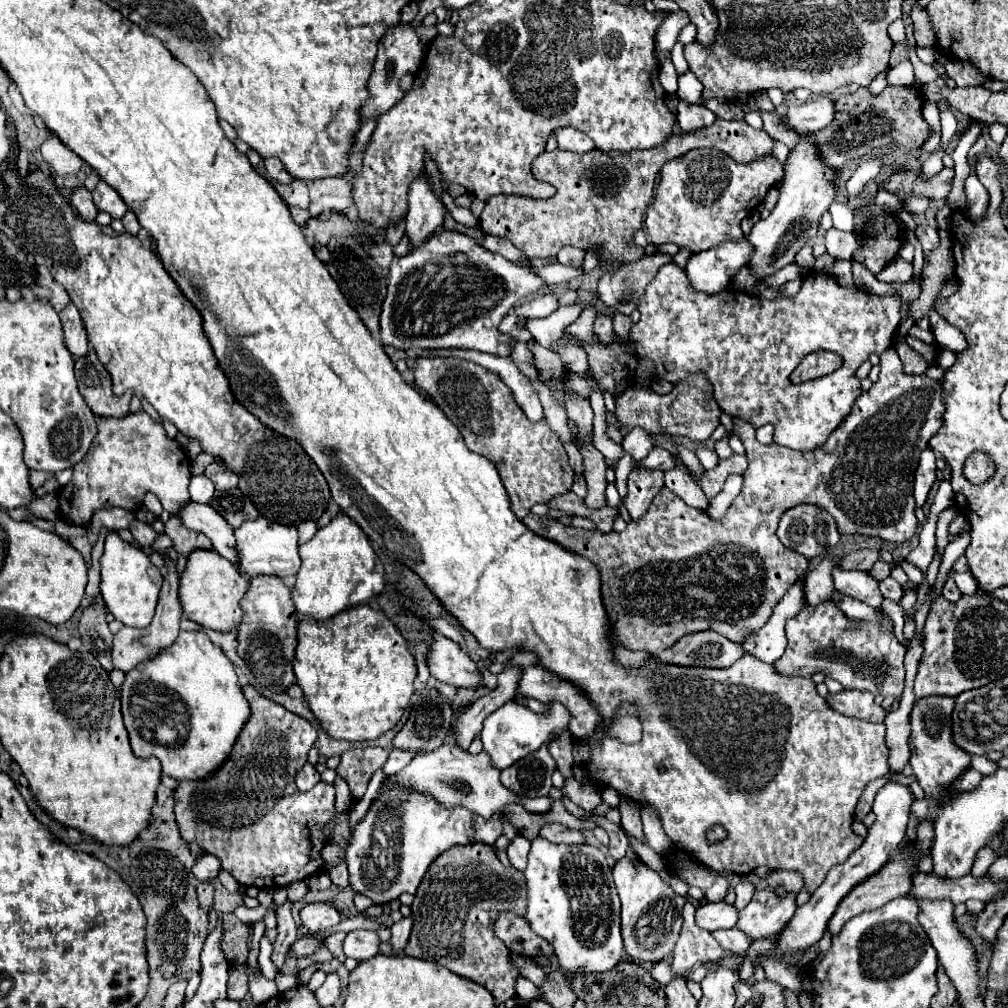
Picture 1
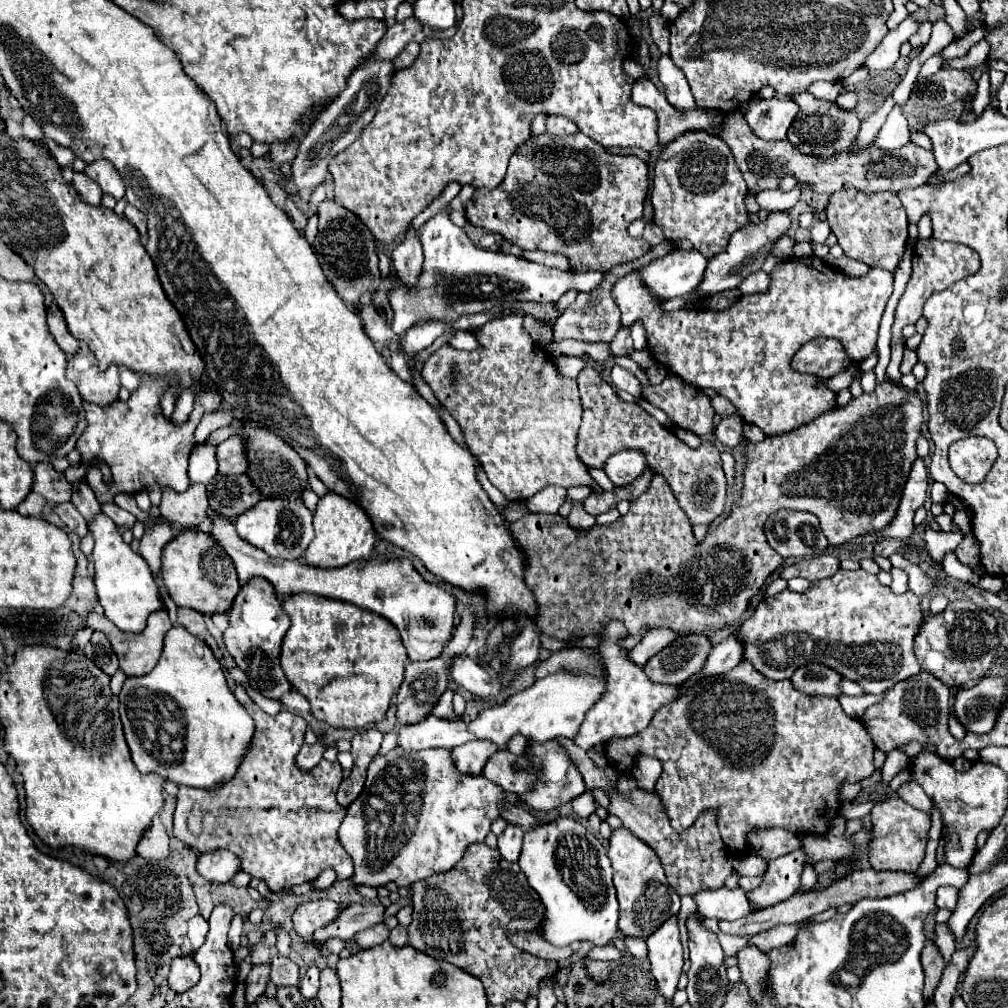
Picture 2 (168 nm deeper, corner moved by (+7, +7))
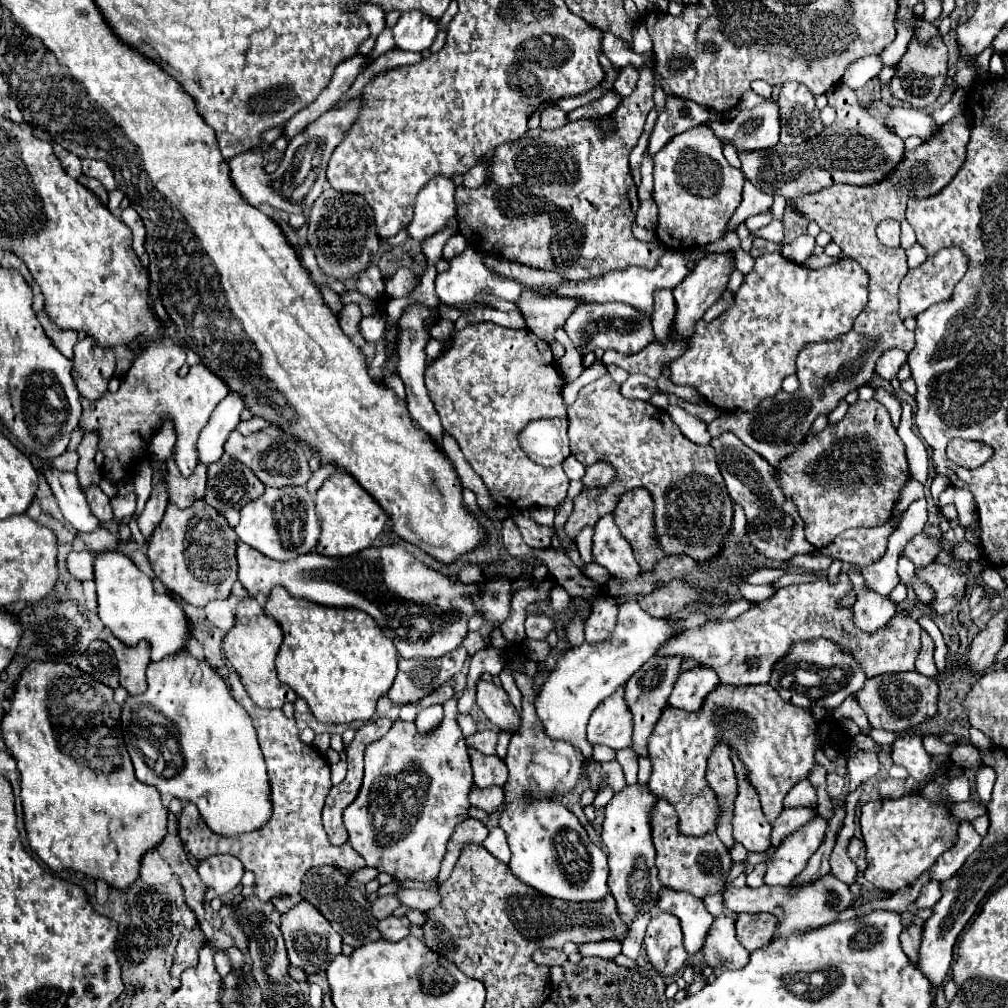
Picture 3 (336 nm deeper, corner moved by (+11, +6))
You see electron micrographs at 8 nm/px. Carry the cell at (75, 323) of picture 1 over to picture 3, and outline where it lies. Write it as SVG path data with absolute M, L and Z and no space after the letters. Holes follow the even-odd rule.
M45 310L37 312L37 318L39 318L45 334L47 334L47 336L51 338L51 342L55 344L55 348L57 348L63 356L73 358L73 346L75 346L75 342L79 340L79 334L73 332L73 330L61 330L61 328L57 328L57 326L53 324L53 320L45 314Z

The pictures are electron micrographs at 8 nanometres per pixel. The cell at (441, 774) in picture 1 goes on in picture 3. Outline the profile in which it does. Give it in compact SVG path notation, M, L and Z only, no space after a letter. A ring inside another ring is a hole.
M481 730L467 740L467 746L477 748L483 754L495 754L497 738L499 738L499 730Z

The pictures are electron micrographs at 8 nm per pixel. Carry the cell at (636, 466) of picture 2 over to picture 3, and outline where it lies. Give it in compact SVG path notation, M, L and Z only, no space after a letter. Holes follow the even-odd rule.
M597 462L587 466L585 476L581 478L585 488L597 488L597 486L607 486L609 482L613 482L613 468L607 462Z

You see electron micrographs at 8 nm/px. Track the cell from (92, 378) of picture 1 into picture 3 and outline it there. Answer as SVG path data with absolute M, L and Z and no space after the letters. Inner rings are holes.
M85 336L75 344L73 366L79 394L87 400L97 400L107 392L107 384L115 372L117 358L111 348L97 346L93 338Z

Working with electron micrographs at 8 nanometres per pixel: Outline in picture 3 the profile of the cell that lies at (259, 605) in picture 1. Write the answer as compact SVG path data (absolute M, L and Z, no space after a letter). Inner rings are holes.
M247 598L239 602L235 626L225 636L225 656L229 660L229 666L233 666L241 676L241 682L251 700L261 708L283 708L283 704L297 700L297 694L289 686L281 684L275 672L275 656L279 652L281 640L283 632L279 624L263 612L257 600Z

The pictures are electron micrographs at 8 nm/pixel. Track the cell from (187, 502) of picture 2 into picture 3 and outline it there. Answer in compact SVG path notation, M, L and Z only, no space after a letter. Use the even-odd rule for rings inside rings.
M173 456L167 458L167 484L169 484L169 502L177 504L179 508L189 508L193 500L203 498L205 484L207 484L207 466L197 466L189 478L181 478Z

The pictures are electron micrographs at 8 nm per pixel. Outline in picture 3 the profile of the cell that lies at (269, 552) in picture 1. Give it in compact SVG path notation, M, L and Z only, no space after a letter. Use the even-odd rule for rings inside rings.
M293 486L293 490L267 488L261 498L241 508L241 520L235 526L235 532L241 542L259 550L267 558L279 562L307 554L317 546L317 538L321 534L321 524L315 512L313 494L309 494L307 488L303 486ZM275 508L277 508L277 518L275 518Z

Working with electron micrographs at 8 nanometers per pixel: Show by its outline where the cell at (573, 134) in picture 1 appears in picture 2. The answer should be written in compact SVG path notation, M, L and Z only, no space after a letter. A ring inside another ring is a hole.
M549 115L549 117L547 117L547 131L549 131L551 135L565 137L565 135L577 133L577 125L575 125L573 121L569 121L567 117L561 117L561 115Z

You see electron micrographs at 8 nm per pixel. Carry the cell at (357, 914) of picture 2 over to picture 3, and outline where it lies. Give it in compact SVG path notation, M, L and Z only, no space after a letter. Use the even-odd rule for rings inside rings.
M395 894L379 896L379 898L373 902L373 914L375 914L377 920L381 920L381 918L391 916L399 906L401 906L401 902L399 902L399 898L397 898Z

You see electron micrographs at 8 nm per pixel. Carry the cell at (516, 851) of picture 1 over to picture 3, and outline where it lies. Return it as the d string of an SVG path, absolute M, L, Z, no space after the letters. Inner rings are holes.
M493 828L489 830L487 838L483 840L483 848L487 852L491 852L497 860L501 860L503 864L509 864L509 858L511 858L511 852L509 852L509 846L507 846L507 836L501 828Z

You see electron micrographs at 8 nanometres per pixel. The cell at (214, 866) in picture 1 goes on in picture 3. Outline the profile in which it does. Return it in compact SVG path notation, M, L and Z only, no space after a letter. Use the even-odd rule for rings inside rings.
M221 854L221 856L209 856L207 860L199 862L197 872L201 880L207 884L207 888L215 890L217 896L223 896L231 892L235 886L239 886L245 870L235 856Z

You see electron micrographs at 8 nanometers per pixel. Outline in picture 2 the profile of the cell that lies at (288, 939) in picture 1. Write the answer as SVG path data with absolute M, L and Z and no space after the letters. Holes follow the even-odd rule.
M261 963L251 969L251 973L247 975L247 1005L253 1003L261 993L265 993L269 985L269 975L271 975L269 963Z

